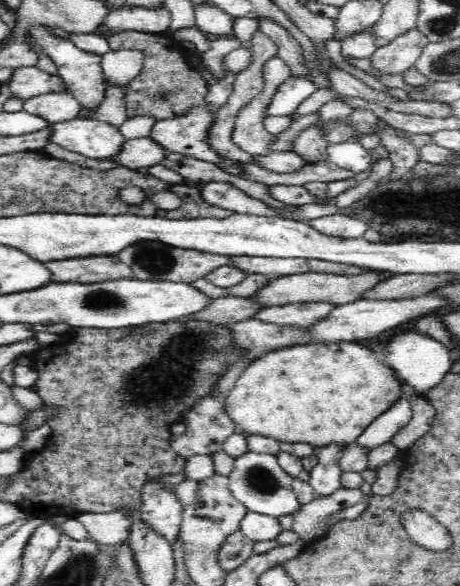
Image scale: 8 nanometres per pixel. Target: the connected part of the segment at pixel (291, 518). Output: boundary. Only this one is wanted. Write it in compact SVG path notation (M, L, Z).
M340 487L328 497L315 497L310 503L302 504L296 513L276 517L281 531L293 531L307 542L318 539L330 529L329 521L346 507L360 503L365 495L360 489Z

